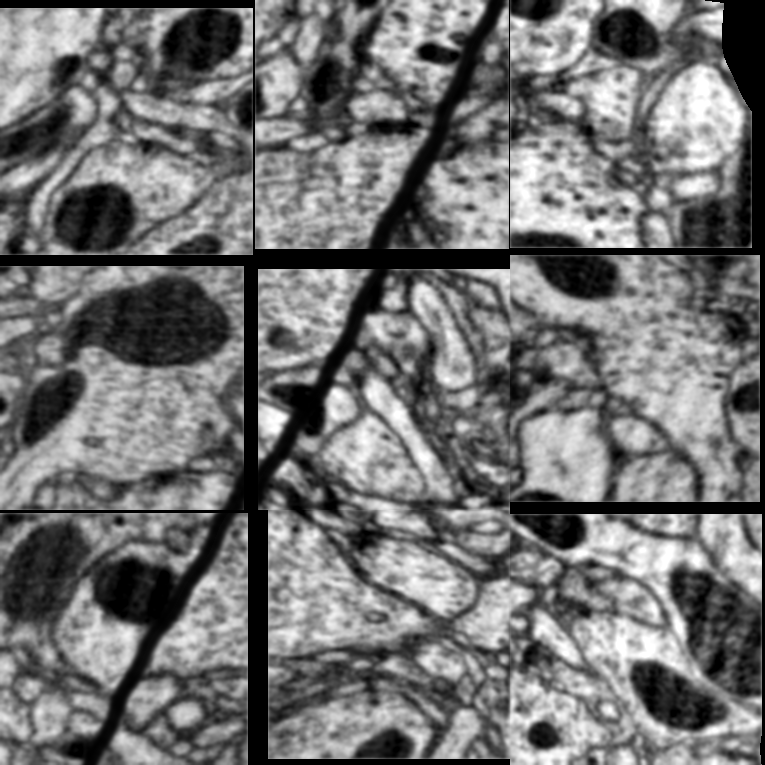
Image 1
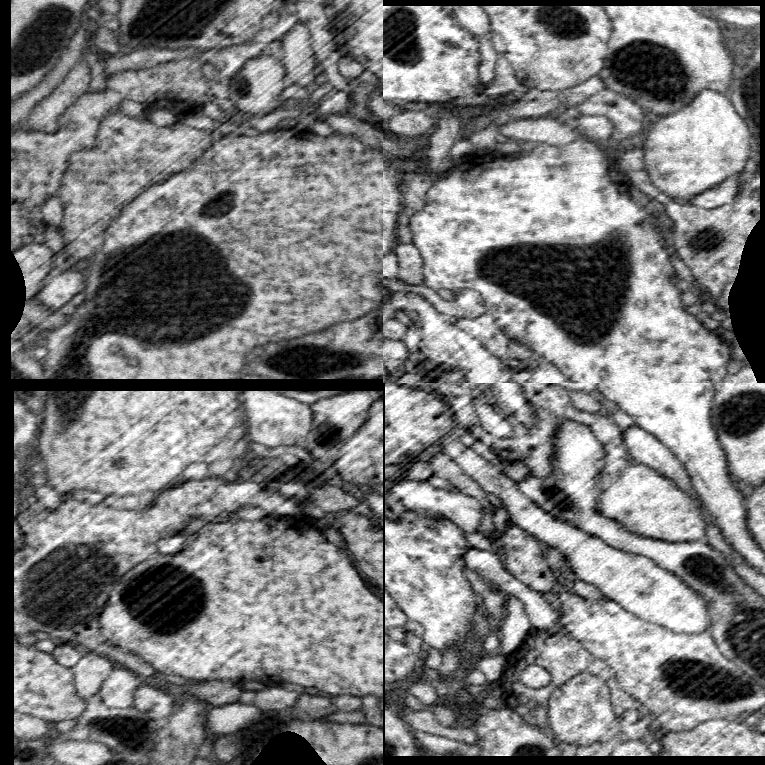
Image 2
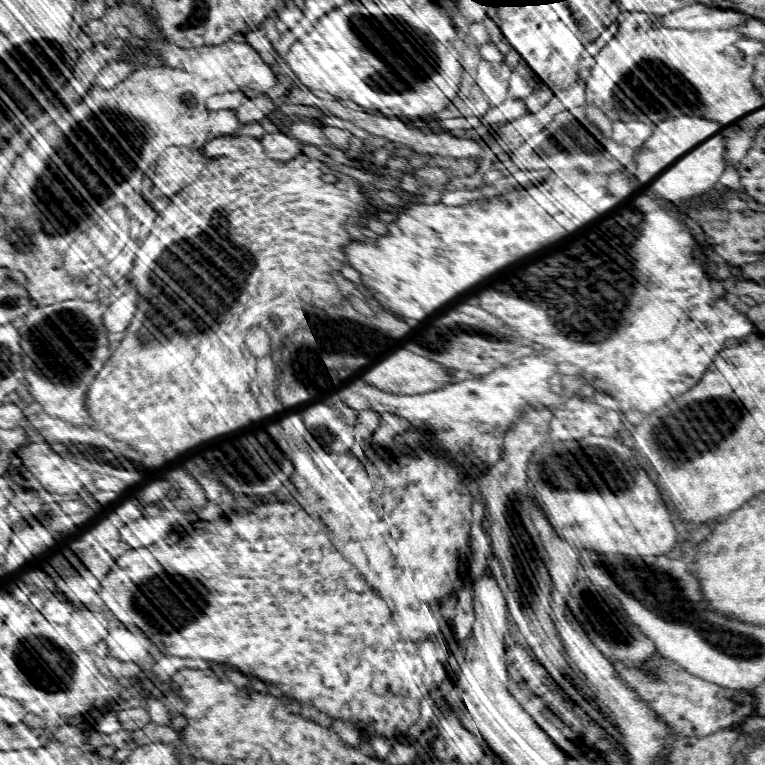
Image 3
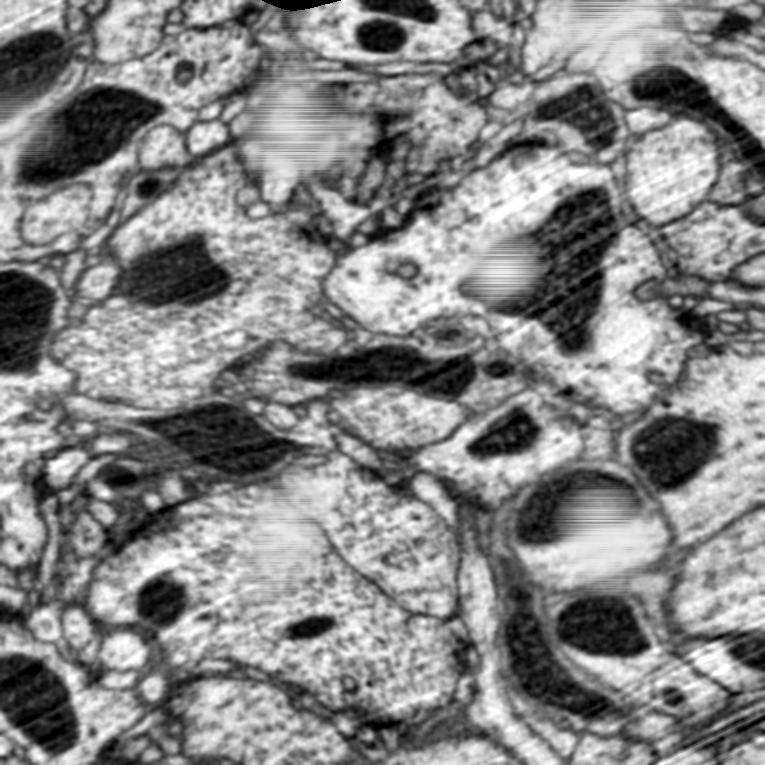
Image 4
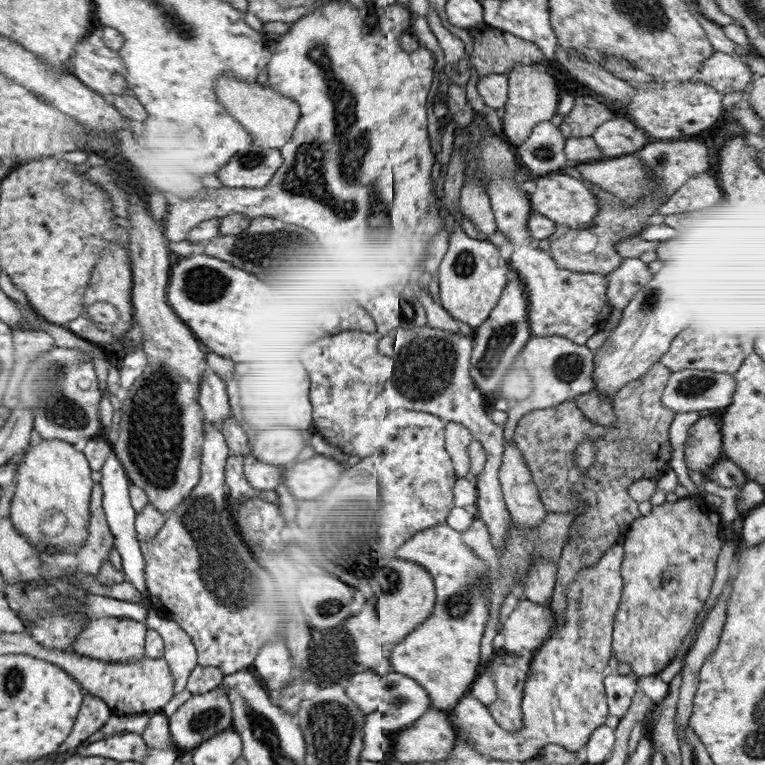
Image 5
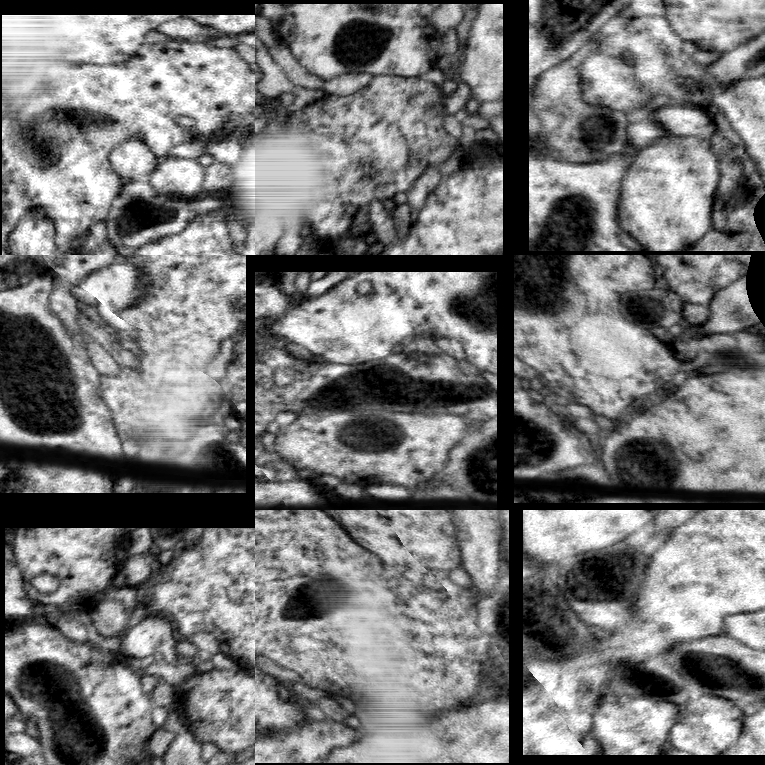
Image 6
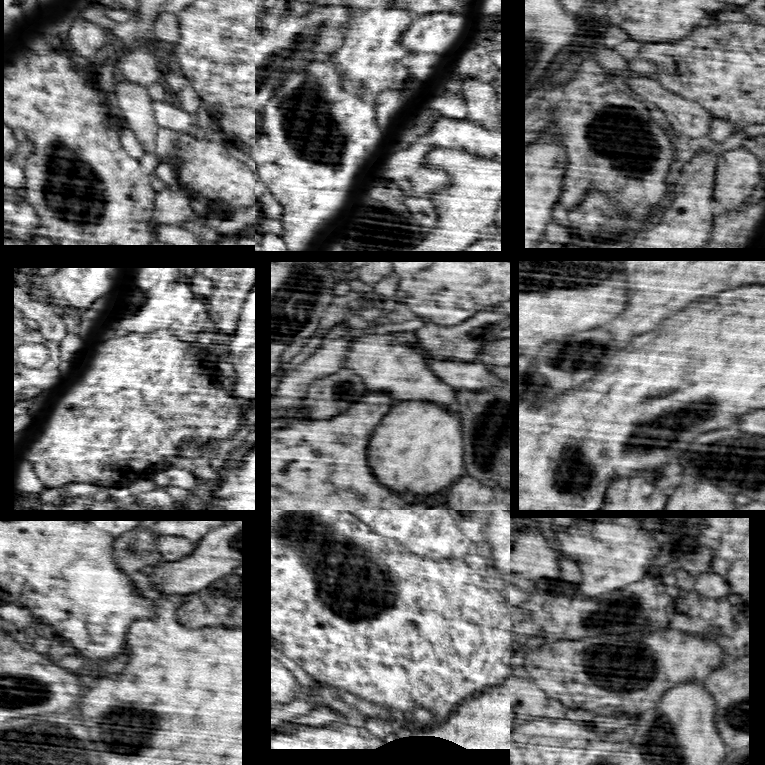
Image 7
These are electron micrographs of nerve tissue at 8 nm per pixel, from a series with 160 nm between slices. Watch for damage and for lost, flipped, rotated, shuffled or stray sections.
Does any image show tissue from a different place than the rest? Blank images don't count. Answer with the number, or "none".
5

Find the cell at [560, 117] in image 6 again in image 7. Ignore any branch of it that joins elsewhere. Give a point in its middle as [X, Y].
[329, 398]

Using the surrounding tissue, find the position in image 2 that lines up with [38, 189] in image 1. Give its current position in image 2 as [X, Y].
[46, 146]

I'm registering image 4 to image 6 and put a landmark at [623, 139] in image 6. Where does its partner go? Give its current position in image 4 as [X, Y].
[621, 138]

